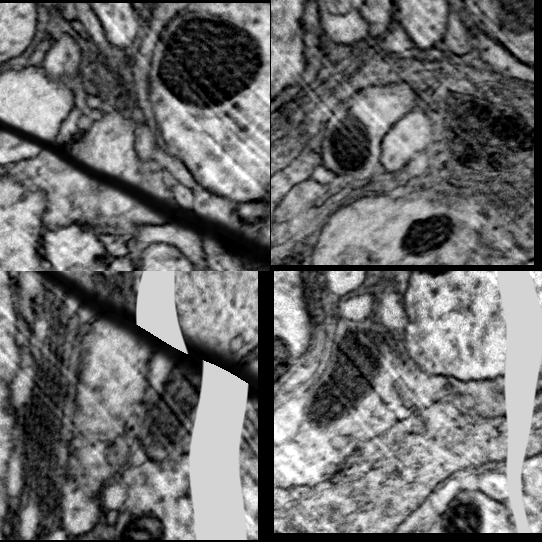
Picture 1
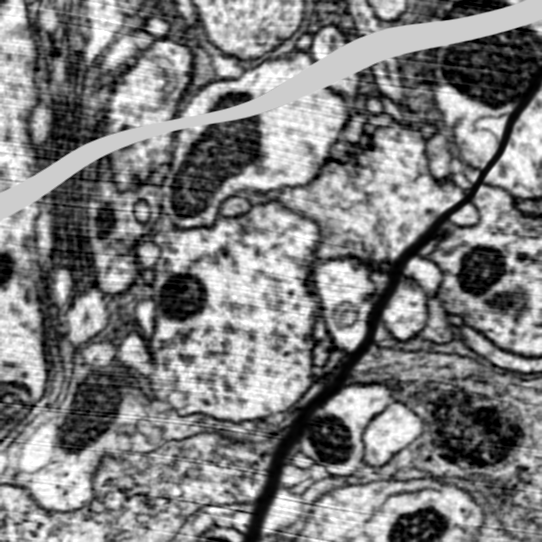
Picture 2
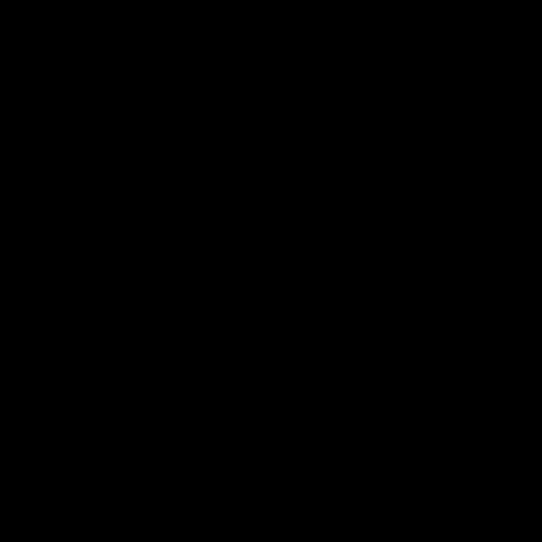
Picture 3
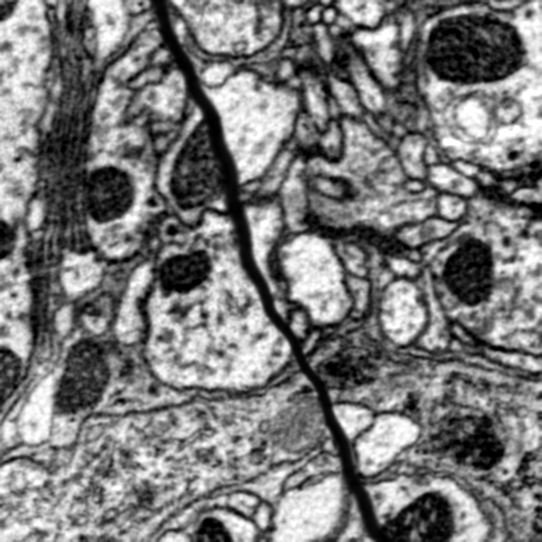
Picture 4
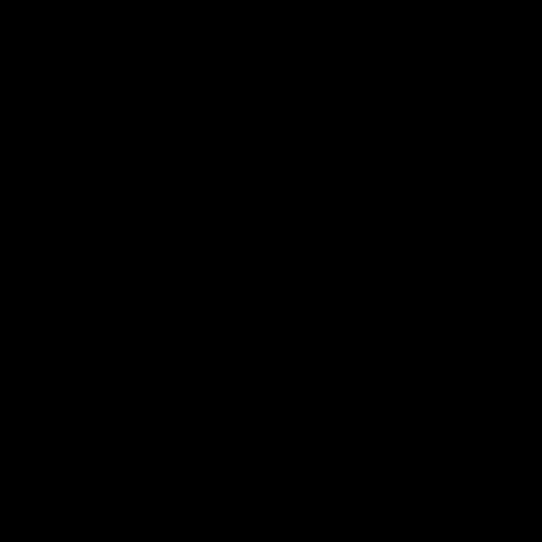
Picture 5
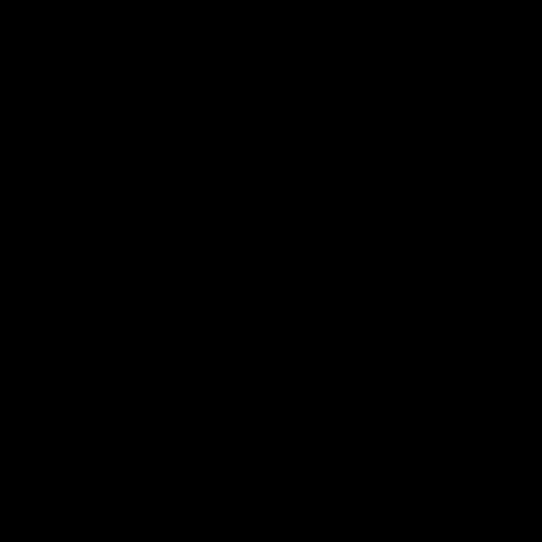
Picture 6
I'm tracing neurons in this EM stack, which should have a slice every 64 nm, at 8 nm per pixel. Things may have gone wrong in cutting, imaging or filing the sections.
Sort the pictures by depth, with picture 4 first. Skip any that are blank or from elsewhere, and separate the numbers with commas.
4, 2, 1

